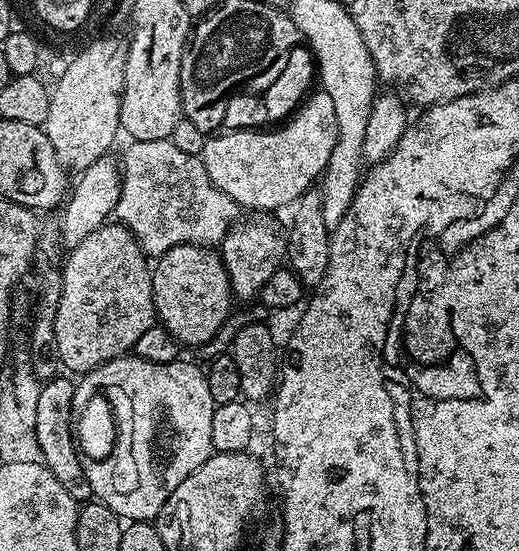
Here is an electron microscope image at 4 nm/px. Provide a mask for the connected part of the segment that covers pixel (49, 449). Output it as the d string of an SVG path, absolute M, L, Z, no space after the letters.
M57 374L52 379L41 383L38 406L30 426L37 432L43 464L48 467L50 474L54 474L54 478L58 478L58 482L66 490L66 494L70 494L70 498L74 498L77 502L88 502L93 499L93 495L90 490L90 482L86 482L86 474L82 470L78 441L74 435L76 384L68 381L67 378L69 379L67 375Z

